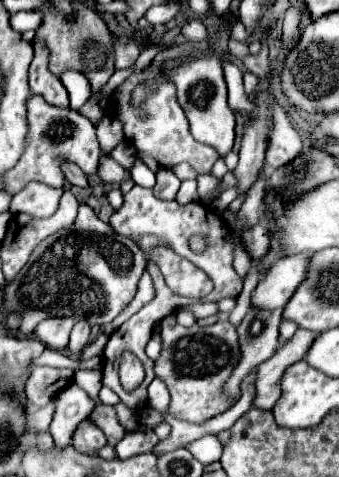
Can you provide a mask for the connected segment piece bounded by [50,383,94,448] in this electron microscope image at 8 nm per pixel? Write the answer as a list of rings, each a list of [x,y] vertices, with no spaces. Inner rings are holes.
[[[71,383],[67,391],[59,392],[53,400],[54,420],[50,432],[58,448],[72,446],[72,434],[82,420],[86,420],[94,408],[94,402],[76,383]]]

